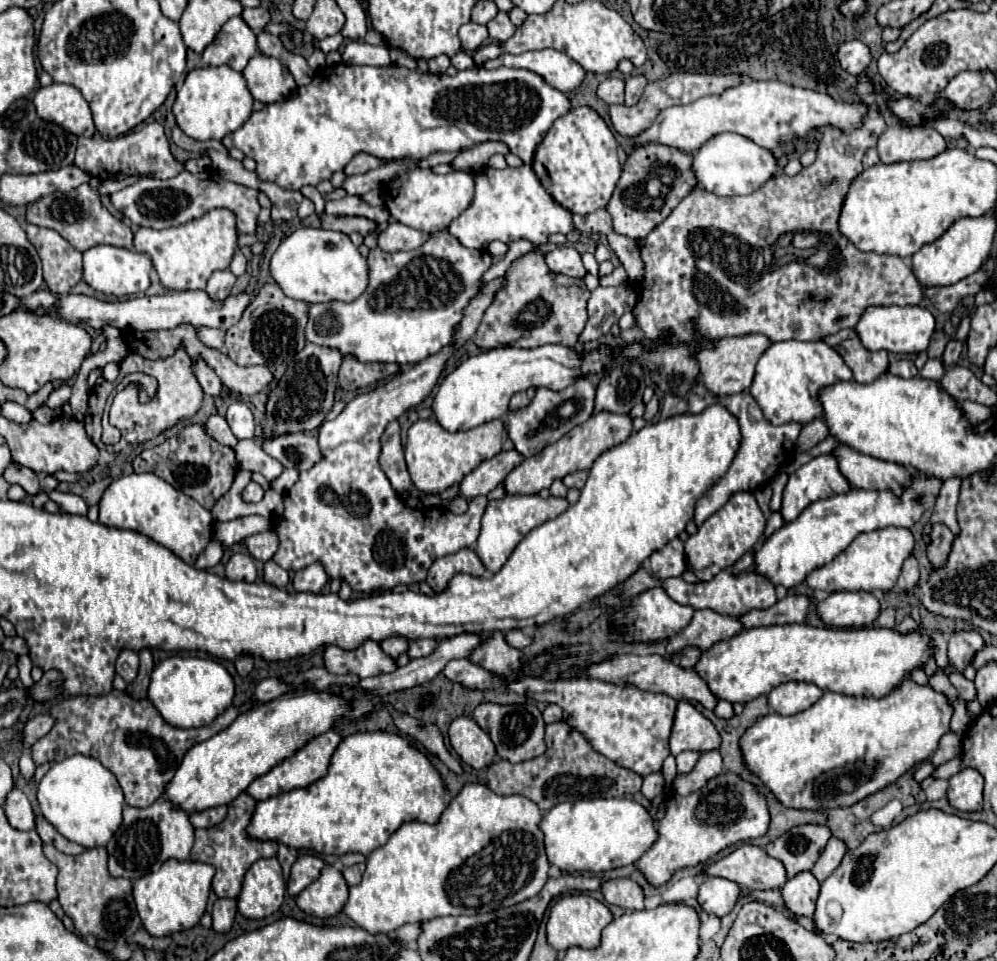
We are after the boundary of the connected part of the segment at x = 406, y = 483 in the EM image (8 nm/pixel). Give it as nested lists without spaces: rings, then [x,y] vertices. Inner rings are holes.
[[[391,421],[387,429],[381,435],[381,455],[379,463],[387,479],[391,481],[393,489],[397,493],[407,491],[413,483],[409,479],[407,467],[405,467],[405,457],[403,457],[403,447],[401,447],[401,437],[399,437],[399,423]]]

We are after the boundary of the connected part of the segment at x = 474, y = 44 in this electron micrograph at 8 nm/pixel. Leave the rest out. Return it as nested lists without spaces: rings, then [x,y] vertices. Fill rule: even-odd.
[[[469,21],[459,27],[459,41],[465,51],[479,49],[487,39],[489,39],[489,33],[487,33],[485,25],[477,25],[477,23]]]

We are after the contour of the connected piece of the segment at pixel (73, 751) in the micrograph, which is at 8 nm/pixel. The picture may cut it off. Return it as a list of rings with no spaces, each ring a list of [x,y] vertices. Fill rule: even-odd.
[[[111,691],[105,697],[89,697],[89,695],[79,695],[73,699],[63,699],[57,705],[53,705],[51,713],[55,717],[55,725],[53,729],[39,741],[35,741],[33,745],[33,761],[35,765],[47,763],[47,761],[63,761],[65,757],[83,753],[89,757],[99,759],[119,781],[123,793],[125,793],[125,803],[131,807],[149,807],[153,801],[157,801],[163,795],[163,787],[167,781],[171,781],[177,765],[181,763],[181,757],[197,743],[197,737],[203,735],[203,739],[213,737],[215,733],[223,731],[225,727],[229,727],[241,713],[257,707],[257,701],[247,701],[241,707],[229,707],[225,713],[221,713],[221,717],[217,717],[217,721],[213,721],[207,727],[199,727],[199,729],[179,729],[169,725],[159,713],[157,709],[151,705],[149,699],[133,699],[129,697],[129,693],[121,693],[121,691]],[[105,733],[113,733],[115,741],[111,745],[105,745],[103,737]]]

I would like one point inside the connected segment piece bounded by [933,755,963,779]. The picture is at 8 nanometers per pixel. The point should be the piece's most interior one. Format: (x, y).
(948, 769)

